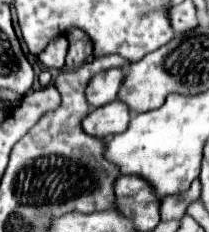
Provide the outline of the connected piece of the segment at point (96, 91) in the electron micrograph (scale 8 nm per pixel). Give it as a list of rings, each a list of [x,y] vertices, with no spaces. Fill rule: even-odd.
[[[107,69],[95,75],[91,83],[87,83],[87,103],[91,103],[91,109],[115,101],[121,81],[123,69]]]

